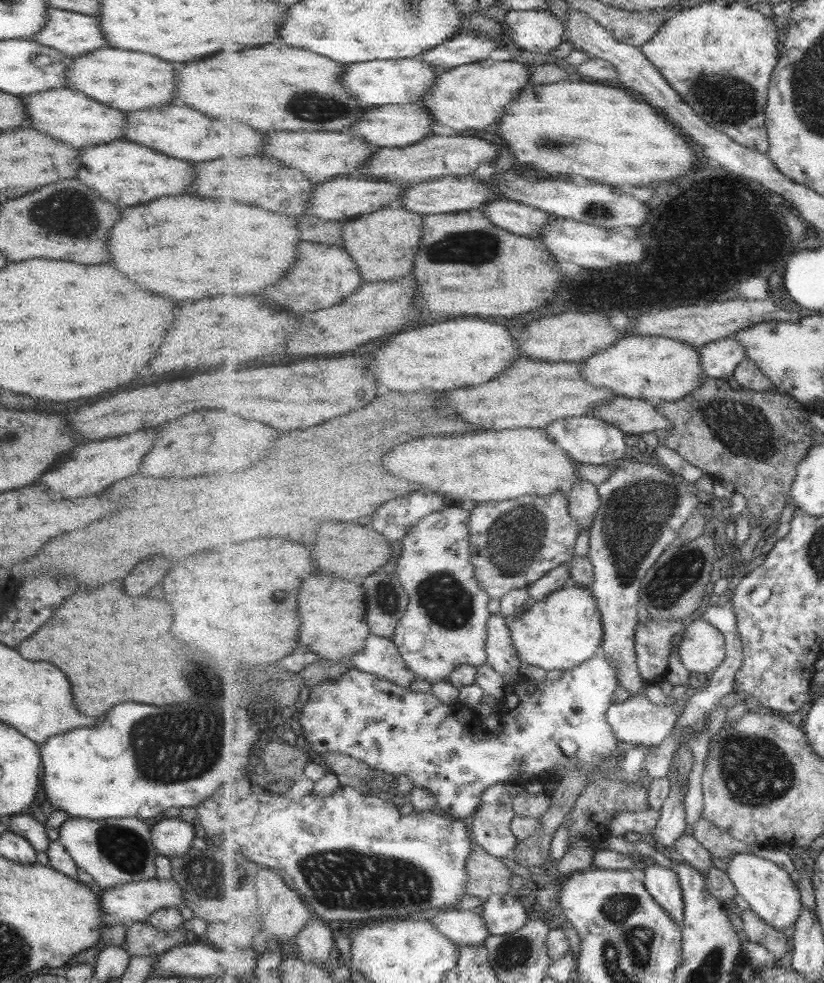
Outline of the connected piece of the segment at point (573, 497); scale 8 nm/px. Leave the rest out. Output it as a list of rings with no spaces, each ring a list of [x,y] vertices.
[[[581,481],[570,488],[570,512],[579,521],[582,530],[590,530],[602,508],[603,498],[597,485]]]

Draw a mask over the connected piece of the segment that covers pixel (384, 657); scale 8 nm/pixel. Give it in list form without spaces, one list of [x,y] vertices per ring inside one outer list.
[[[372,634],[364,650],[351,659],[355,669],[382,676],[405,688],[411,686],[413,680],[418,678],[391,638]]]

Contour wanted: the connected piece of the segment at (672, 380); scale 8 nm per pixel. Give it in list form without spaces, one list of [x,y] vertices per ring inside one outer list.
[[[625,336],[615,346],[598,352],[582,365],[582,376],[599,388],[641,400],[676,401],[689,396],[702,385],[705,371],[699,348],[664,336]]]

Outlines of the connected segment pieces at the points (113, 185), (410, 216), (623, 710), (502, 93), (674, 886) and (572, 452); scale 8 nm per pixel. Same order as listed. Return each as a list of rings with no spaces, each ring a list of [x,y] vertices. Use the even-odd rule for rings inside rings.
[[[115,140],[111,144],[101,144],[83,152],[79,156],[77,178],[89,188],[99,190],[101,198],[111,200],[113,204],[135,206],[155,200],[159,196],[183,194],[191,186],[191,166],[183,160],[157,154],[147,147]]]
[[[396,205],[356,218],[345,222],[343,238],[345,248],[351,252],[351,256],[355,256],[365,280],[393,280],[413,272],[415,256],[422,242],[423,215]]]
[[[644,694],[632,695],[626,701],[613,703],[606,717],[619,740],[633,745],[657,747],[674,731],[684,711],[687,700],[683,696],[675,700],[674,705],[657,706]]]
[[[485,59],[479,63],[471,63],[462,67],[441,70],[436,84],[427,91],[425,107],[427,114],[435,123],[447,125],[457,133],[477,133],[489,124],[497,124],[505,108],[518,97],[521,90],[528,86],[532,75],[531,68],[519,61],[497,61]]]
[[[653,863],[643,867],[640,875],[651,896],[682,926],[686,903],[678,873],[673,868]]]
[[[595,416],[567,417],[556,420],[545,428],[547,436],[558,444],[567,456],[579,464],[593,464],[597,466],[612,466],[627,457],[627,442],[625,433],[614,424],[605,422]]]

